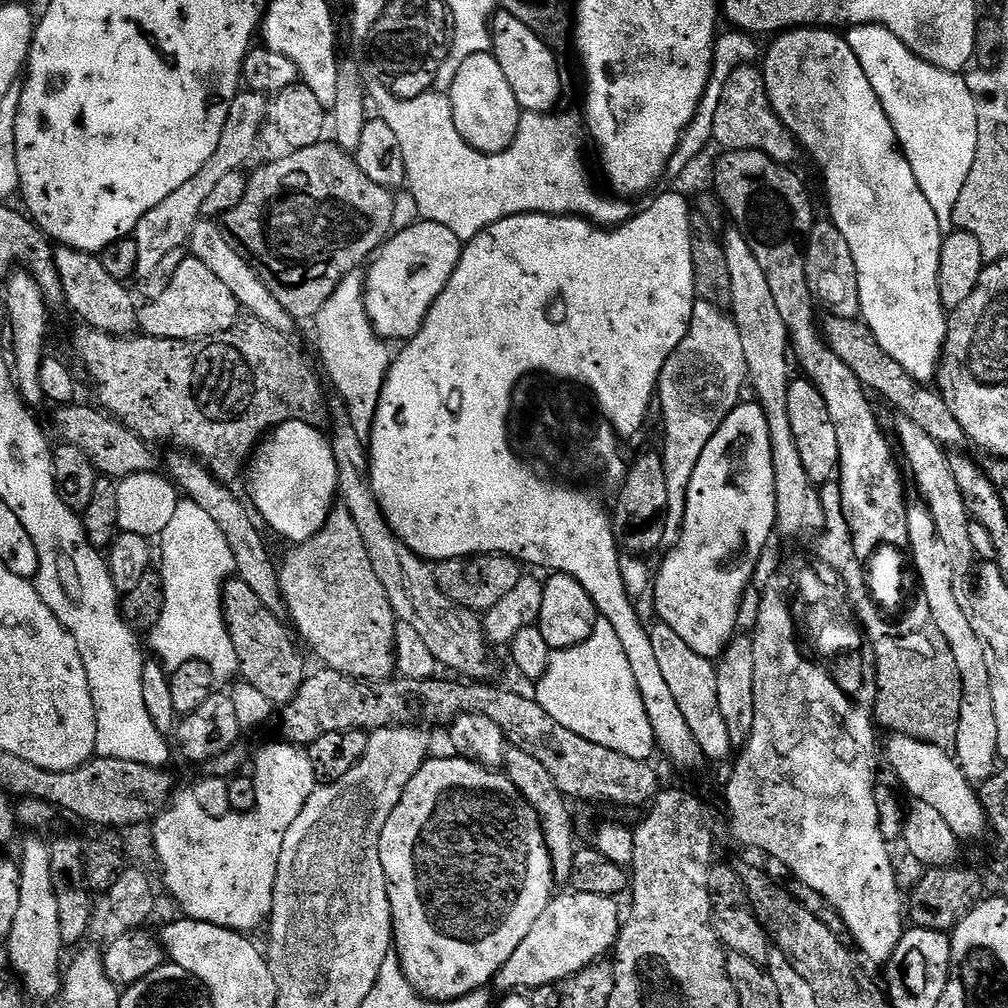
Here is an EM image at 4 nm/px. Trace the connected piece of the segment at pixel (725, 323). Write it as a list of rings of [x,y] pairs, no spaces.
[[[697,299],[688,323],[686,338],[670,354],[666,366],[662,366],[658,385],[658,406],[664,415],[664,450],[668,510],[664,513],[662,545],[673,548],[678,542],[686,494],[690,490],[690,478],[694,478],[694,466],[706,450],[706,442],[714,438],[718,426],[741,403],[740,391],[746,388],[748,367],[746,353],[742,351],[742,338],[738,338],[738,326],[719,303],[711,304]]]

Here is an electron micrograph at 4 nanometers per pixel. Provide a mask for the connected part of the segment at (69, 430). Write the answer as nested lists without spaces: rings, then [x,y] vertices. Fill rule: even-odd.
[[[81,402],[59,405],[52,416],[52,424],[56,427],[59,439],[66,444],[78,446],[86,458],[95,466],[97,473],[104,478],[123,478],[130,474],[155,472],[156,456],[151,452],[149,441],[135,436],[126,425],[108,415],[99,407],[87,408]]]

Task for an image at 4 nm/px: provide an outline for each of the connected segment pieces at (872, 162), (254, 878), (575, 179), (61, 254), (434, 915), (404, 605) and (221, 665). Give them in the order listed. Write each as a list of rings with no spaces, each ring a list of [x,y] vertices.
[[[794,28],[784,30],[775,37],[776,40],[768,48],[762,63],[762,75],[766,94],[770,98],[770,106],[774,114],[786,125],[788,131],[796,138],[796,143],[812,155],[814,163],[820,167],[820,176],[824,179],[824,196],[828,199],[827,219],[832,221],[838,230],[842,230],[842,238],[846,238],[846,246],[850,246],[850,258],[854,258],[854,270],[858,276],[858,298],[860,299],[860,316],[872,336],[902,366],[902,370],[914,380],[932,382],[937,379],[937,369],[946,342],[948,316],[940,297],[940,251],[945,233],[940,231],[938,217],[930,202],[926,202],[926,194],[922,194],[922,186],[918,186],[918,178],[914,178],[914,170],[910,170],[910,162],[906,162],[900,143],[896,141],[894,126],[890,126],[890,118],[886,118],[886,110],[882,110],[882,102],[878,102],[878,94],[874,94],[874,86],[870,86],[870,78],[866,78],[866,70],[862,70],[862,62],[854,58],[854,50],[850,50],[847,39],[839,31],[826,28]]]
[[[279,743],[268,744],[260,752],[260,776],[256,780],[258,802],[252,812],[210,818],[194,802],[194,794],[184,790],[181,796],[179,793],[151,821],[152,848],[156,851],[164,884],[187,919],[210,922],[214,926],[228,928],[231,932],[248,934],[251,928],[258,927],[263,920],[265,923],[271,917],[278,858],[282,858],[282,842],[286,842],[286,830],[294,826],[294,818],[302,814],[302,806],[306,806],[310,794],[318,787],[318,777],[307,751],[295,744]]]
[[[373,83],[370,88],[370,100],[376,103],[379,119],[386,122],[386,126],[390,126],[390,130],[394,130],[394,138],[398,138],[398,146],[402,146],[402,158],[406,166],[407,191],[412,191],[412,200],[416,203],[416,208],[420,211],[418,214],[420,220],[429,220],[438,226],[446,226],[446,230],[454,230],[454,234],[462,242],[473,240],[482,230],[486,230],[494,222],[498,222],[507,216],[521,216],[527,212],[541,212],[547,216],[582,216],[586,220],[592,221],[594,224],[601,226],[619,226],[628,221],[634,215],[634,208],[631,208],[627,199],[621,198],[615,194],[609,194],[607,191],[599,192],[592,185],[592,180],[588,177],[588,168],[584,165],[584,136],[586,140],[586,124],[583,119],[580,120],[572,112],[564,112],[561,116],[557,114],[545,114],[542,112],[524,112],[520,117],[520,129],[516,132],[514,142],[504,152],[479,152],[469,146],[462,138],[462,134],[458,134],[458,130],[454,126],[454,118],[452,117],[452,102],[447,95],[444,96],[439,90],[424,92],[418,98],[413,100],[400,100],[398,97],[387,92],[381,84]]]
[[[63,246],[55,249],[58,278],[62,278],[64,304],[72,307],[76,316],[81,316],[83,323],[90,328],[108,332],[112,336],[127,337],[138,328],[138,304],[132,301],[121,281],[110,278],[102,267],[99,255]]]
[[[448,754],[445,760],[430,758],[410,778],[404,787],[402,798],[398,806],[394,806],[394,814],[386,822],[380,839],[380,857],[382,870],[386,874],[388,883],[388,897],[392,907],[392,934],[394,937],[394,952],[400,957],[400,965],[414,990],[426,1000],[457,1000],[469,996],[471,992],[487,989],[502,970],[502,966],[518,950],[522,938],[530,934],[530,926],[538,922],[538,914],[546,910],[546,906],[554,899],[554,881],[552,878],[552,859],[540,829],[538,816],[526,802],[526,798],[510,782],[510,778],[503,772],[494,768],[484,768],[472,760],[464,759],[455,754]]]
[[[336,402],[336,405],[331,405],[331,428],[334,466],[338,466],[336,491],[339,503],[349,510],[362,534],[363,545],[379,581],[385,586],[386,598],[393,607],[395,619],[411,626],[421,636],[422,642],[426,642],[426,650],[434,654],[441,669],[453,668],[457,677],[472,682],[487,681],[491,677],[488,675],[492,672],[492,660],[488,657],[490,645],[488,637],[484,635],[481,617],[468,608],[458,606],[458,602],[450,602],[450,598],[438,590],[433,565],[421,556],[415,556],[390,530],[378,506],[378,498],[374,498],[366,441],[358,438],[358,430],[354,430],[354,422],[350,422],[347,404]]]
[[[187,498],[181,499],[180,505],[174,510],[174,518],[170,518],[170,523],[166,525],[166,530],[158,538],[158,571],[162,582],[164,583],[164,605],[162,606],[162,614],[158,618],[158,622],[150,630],[152,636],[152,648],[155,659],[164,665],[165,669],[171,670],[178,666],[186,666],[186,662],[202,662],[212,672],[213,681],[228,680],[234,677],[240,671],[240,663],[238,662],[238,654],[234,654],[234,642],[230,642],[230,634],[227,626],[224,625],[224,610],[222,607],[222,596],[224,583],[235,573],[236,563],[234,562],[234,554],[230,554],[230,542],[226,542],[226,534],[222,534],[222,530],[218,530],[217,524],[211,520],[210,514],[206,514],[206,510],[202,510],[202,506],[198,506]]]

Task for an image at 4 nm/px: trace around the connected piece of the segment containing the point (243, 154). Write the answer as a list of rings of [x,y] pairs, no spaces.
[[[241,91],[230,102],[230,114],[226,114],[226,126],[222,126],[222,138],[218,138],[218,150],[210,154],[210,162],[190,178],[190,182],[182,182],[170,198],[158,202],[150,214],[146,214],[138,222],[134,239],[138,246],[138,264],[136,266],[136,276],[145,278],[153,273],[153,269],[161,262],[161,259],[172,250],[184,248],[188,243],[190,234],[194,226],[202,219],[202,201],[214,190],[214,186],[225,174],[241,171],[244,163],[256,152],[256,143],[260,140],[260,131],[264,124],[270,120],[270,100],[265,93]]]

